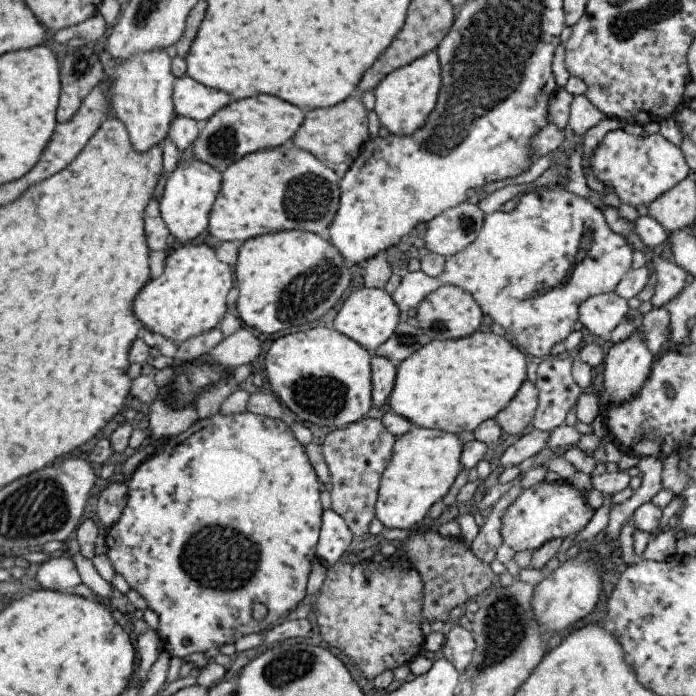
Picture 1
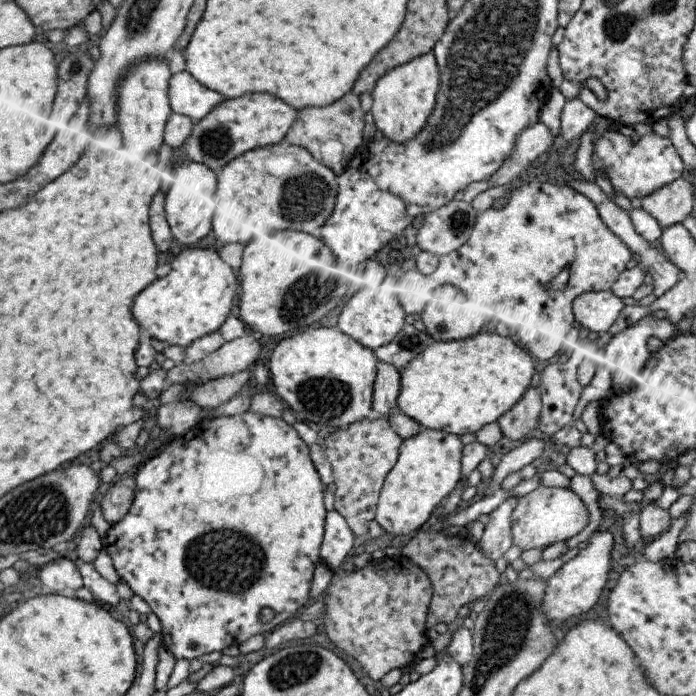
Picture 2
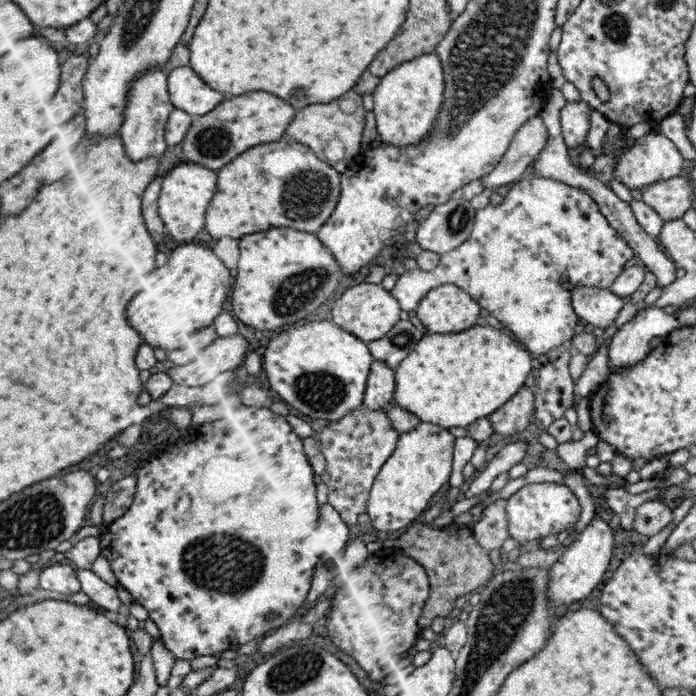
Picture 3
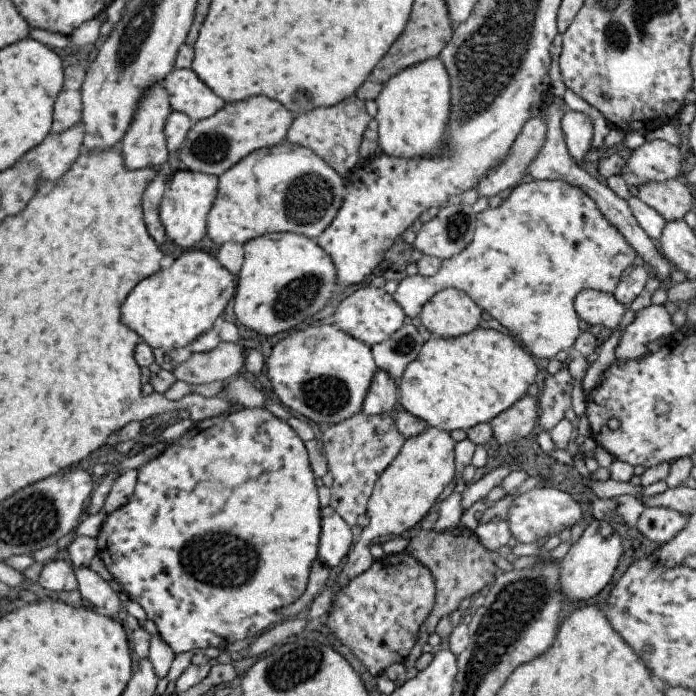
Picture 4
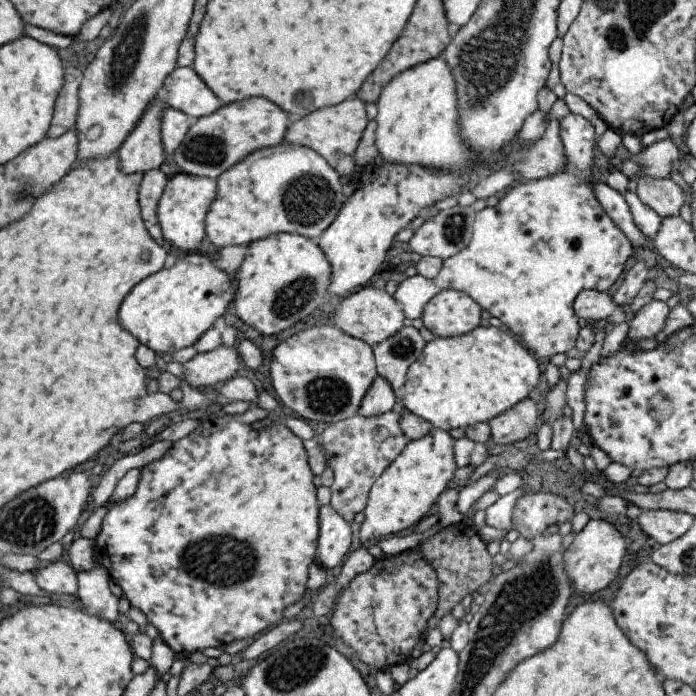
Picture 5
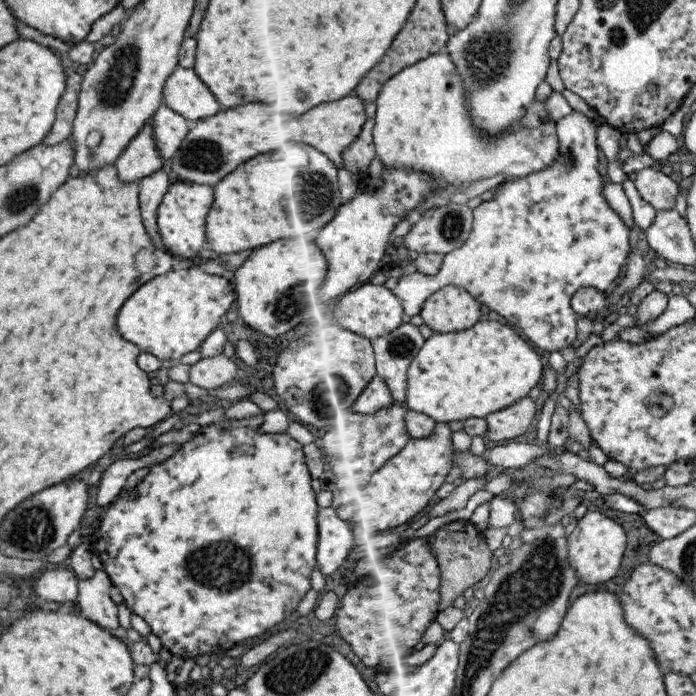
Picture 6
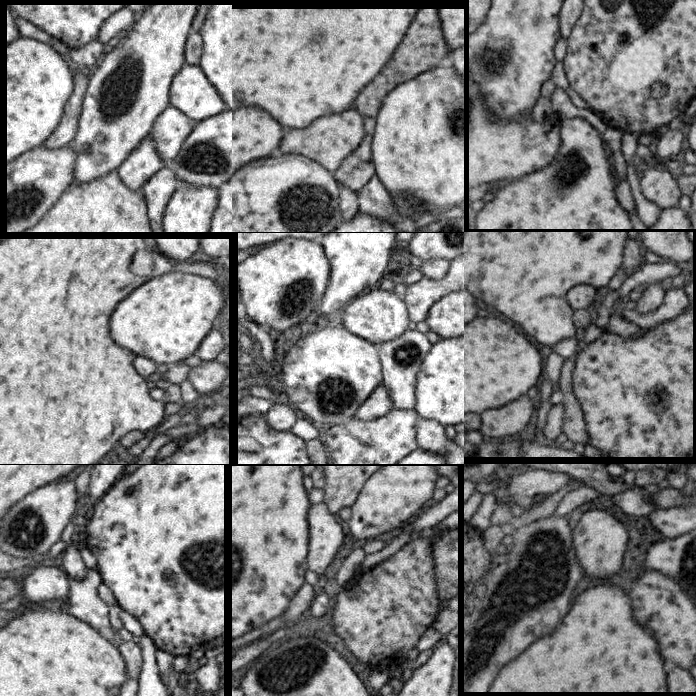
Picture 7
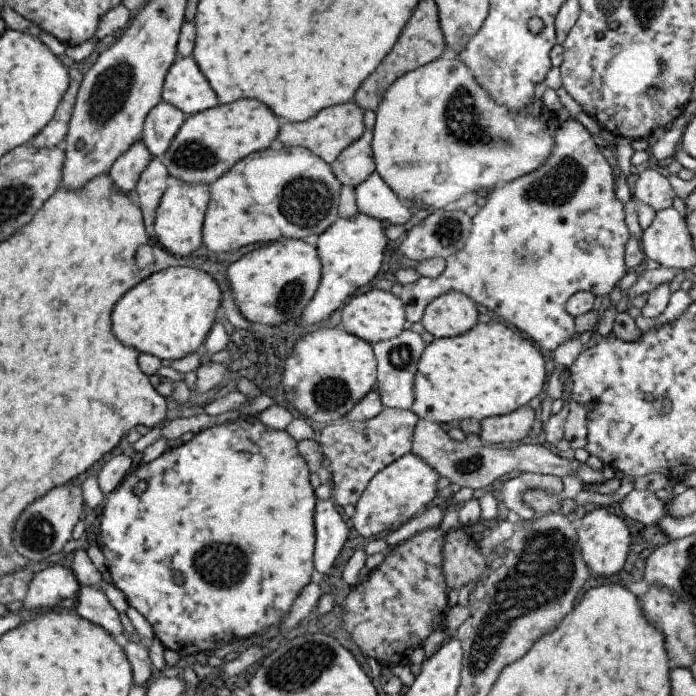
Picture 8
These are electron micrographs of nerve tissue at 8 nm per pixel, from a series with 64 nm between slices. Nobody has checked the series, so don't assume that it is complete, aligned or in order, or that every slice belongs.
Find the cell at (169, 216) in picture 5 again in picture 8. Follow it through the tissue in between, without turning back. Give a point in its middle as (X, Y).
(178, 219)

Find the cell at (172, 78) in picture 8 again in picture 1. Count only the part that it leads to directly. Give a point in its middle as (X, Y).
(191, 100)

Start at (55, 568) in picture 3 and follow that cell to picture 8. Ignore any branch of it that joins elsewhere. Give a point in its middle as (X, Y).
(46, 589)

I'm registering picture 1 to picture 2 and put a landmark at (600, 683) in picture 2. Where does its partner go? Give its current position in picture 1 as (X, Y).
(596, 681)

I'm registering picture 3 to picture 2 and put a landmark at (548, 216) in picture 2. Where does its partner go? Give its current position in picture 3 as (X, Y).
(550, 214)

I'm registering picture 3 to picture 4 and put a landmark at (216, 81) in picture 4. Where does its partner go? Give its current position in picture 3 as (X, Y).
(214, 77)

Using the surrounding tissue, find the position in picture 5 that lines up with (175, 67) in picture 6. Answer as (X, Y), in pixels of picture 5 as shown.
(174, 63)

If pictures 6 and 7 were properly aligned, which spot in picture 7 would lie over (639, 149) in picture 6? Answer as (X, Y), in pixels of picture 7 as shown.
(644, 149)

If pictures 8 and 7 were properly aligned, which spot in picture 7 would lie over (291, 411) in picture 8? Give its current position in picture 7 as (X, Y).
(296, 412)

